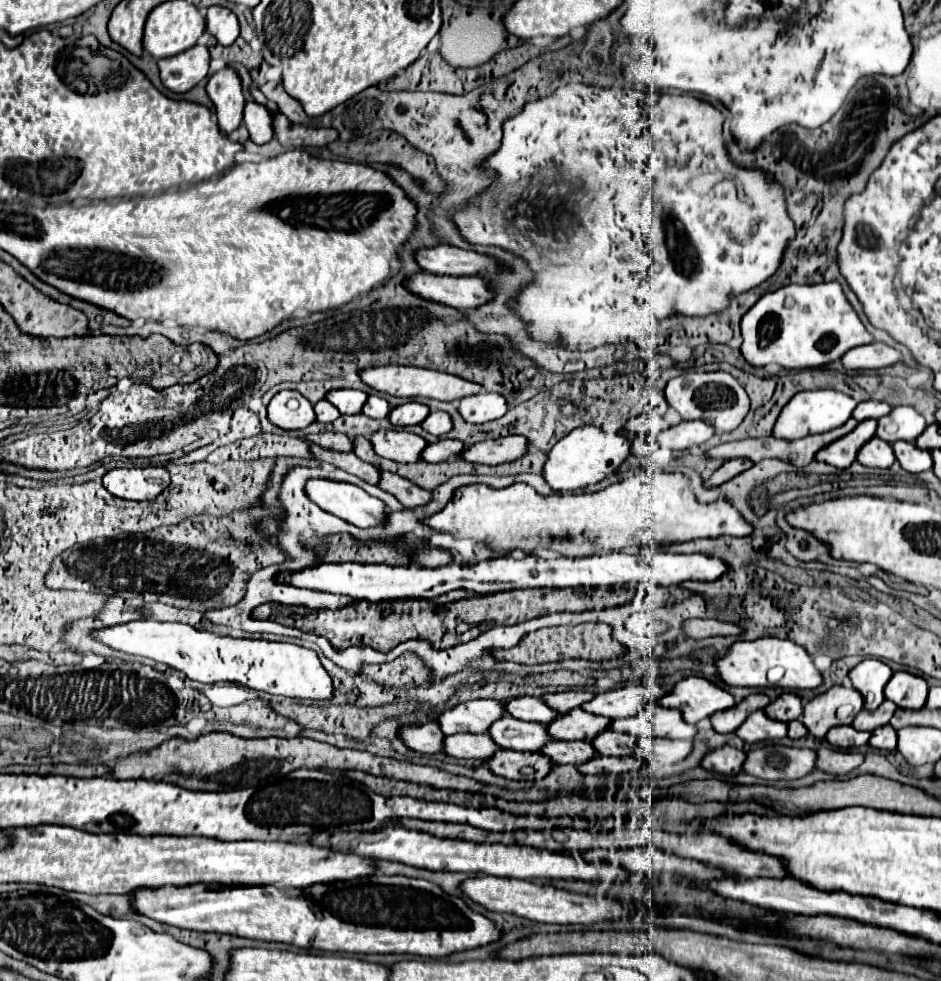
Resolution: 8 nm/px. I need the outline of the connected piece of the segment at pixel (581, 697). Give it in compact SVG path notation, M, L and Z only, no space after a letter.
M564 691L564 693L544 695L544 701L560 713L568 713L576 707L582 707L582 703L590 701L592 697L594 697L594 693L590 693L590 691Z

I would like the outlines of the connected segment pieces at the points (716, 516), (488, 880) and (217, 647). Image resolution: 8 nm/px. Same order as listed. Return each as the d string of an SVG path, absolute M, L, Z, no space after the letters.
M642 471L630 475L628 479L614 483L596 493L564 493L564 495L538 495L526 483L514 483L504 489L494 489L490 485L464 485L458 487L446 507L420 523L434 527L434 531L448 533L454 539L472 539L484 543L494 553L512 555L520 551L524 555L536 555L540 549L552 549L562 557L588 557L596 551L626 551L642 545L664 547L672 543L702 539L702 537L748 537L754 533L754 525L748 523L742 513L730 503L726 495L718 497L712 503L700 503L690 489L688 477L682 473L664 473L664 471Z
M472 877L460 883L462 893L474 903L482 905L494 913L514 913L518 917L526 917L540 923L596 923L622 917L622 905L616 899L606 897L590 897L590 895L572 895L564 889L556 889L552 885L540 885L524 879L504 879L504 877Z
M130 621L124 629L124 623L92 629L90 635L116 649L126 651L132 655L148 657L158 663L166 663L178 671L182 671L188 679L200 681L200 683L218 683L218 681L232 681L246 685L250 689L266 691L270 695L282 695L282 697L294 697L294 699L312 699L312 701L330 701L334 697L334 687L328 671L320 665L316 651L294 645L294 643L274 643L264 639L234 639L234 637L220 637L208 631L200 631L196 627L188 627L186 623L156 623L156 621Z

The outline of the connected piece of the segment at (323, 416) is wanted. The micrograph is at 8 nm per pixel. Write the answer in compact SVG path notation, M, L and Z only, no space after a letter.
M328 399L318 401L314 405L314 411L316 411L316 421L320 421L320 423L332 423L334 419L340 417L340 411Z

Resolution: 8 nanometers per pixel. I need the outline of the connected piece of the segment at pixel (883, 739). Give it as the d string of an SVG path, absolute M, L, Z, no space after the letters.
M890 725L874 729L874 733L872 733L872 737L870 737L870 745L872 745L874 749L894 751L894 749L896 749L896 731L894 731Z

